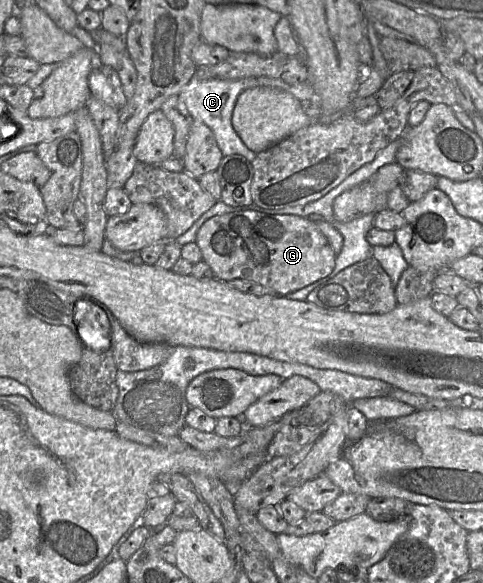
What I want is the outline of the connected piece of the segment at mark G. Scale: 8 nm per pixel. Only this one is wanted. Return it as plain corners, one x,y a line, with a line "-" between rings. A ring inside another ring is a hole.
243,210
213,216
198,230
195,243
216,279
223,282
235,279
252,281
273,289
279,295
287,295
319,280
327,281
336,262
336,253
316,222
298,215

